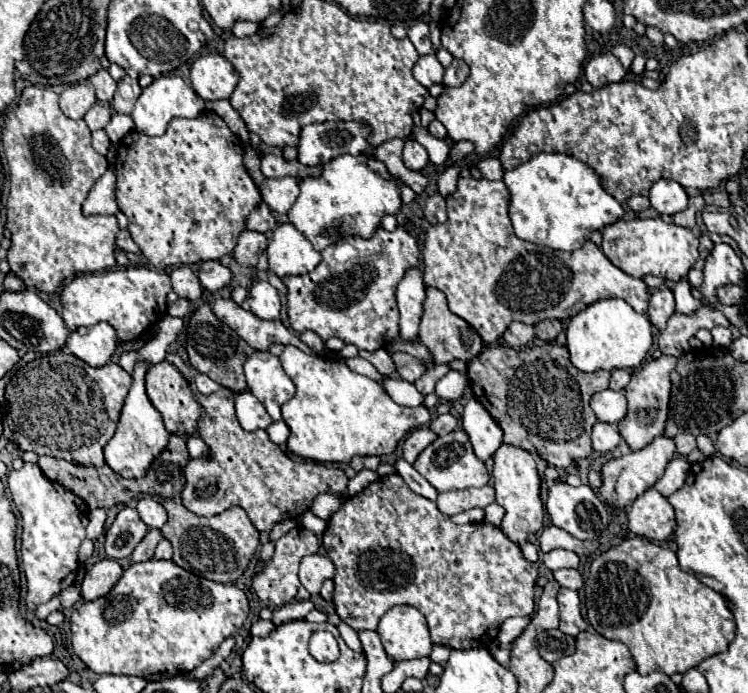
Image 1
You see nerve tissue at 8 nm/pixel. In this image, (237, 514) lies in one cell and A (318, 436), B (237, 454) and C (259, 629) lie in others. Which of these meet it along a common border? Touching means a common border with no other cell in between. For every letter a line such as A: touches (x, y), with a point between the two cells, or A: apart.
A: apart
B: touches (220, 512)
C: apart

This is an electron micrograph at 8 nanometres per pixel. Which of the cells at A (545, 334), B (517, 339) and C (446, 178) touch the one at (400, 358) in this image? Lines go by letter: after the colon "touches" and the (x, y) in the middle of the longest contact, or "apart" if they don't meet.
A: apart
B: apart
C: apart

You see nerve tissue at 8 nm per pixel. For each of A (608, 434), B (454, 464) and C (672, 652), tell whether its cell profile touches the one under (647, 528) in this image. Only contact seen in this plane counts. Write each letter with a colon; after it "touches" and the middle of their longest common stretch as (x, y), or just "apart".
A: apart
B: apart
C: touches (647, 538)

